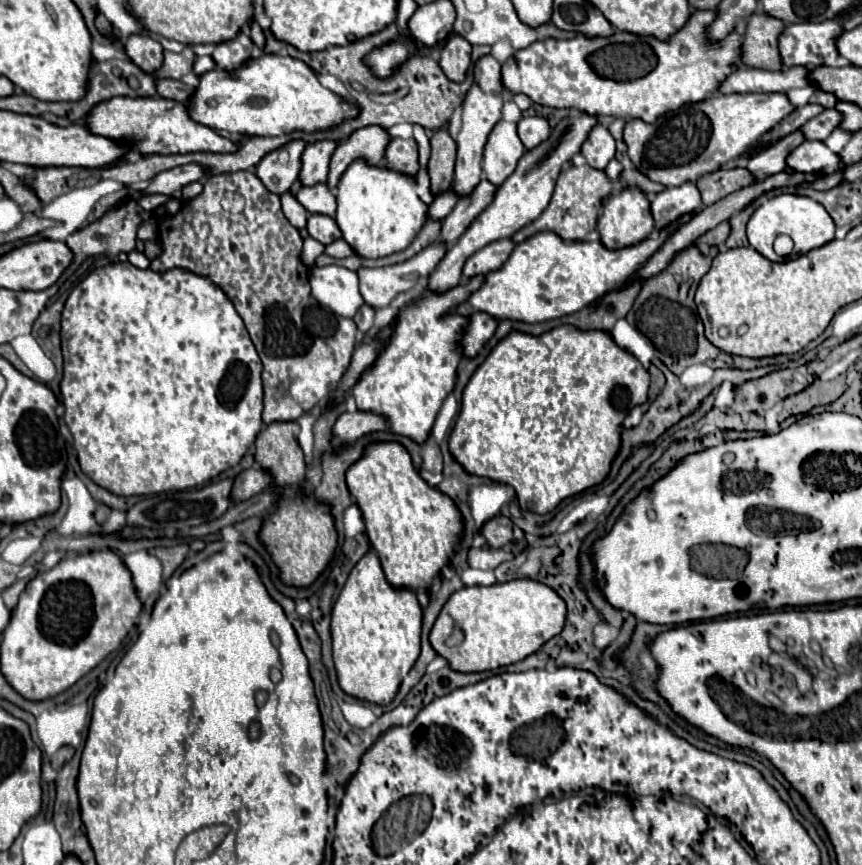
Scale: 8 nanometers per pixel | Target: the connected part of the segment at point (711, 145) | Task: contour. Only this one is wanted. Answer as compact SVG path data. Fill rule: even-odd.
M726 94L710 96L704 102L682 106L672 114L658 118L654 124L630 120L624 128L624 140L632 164L650 180L664 186L680 186L704 172L718 170L756 144L772 126L788 116L796 106L786 94Z

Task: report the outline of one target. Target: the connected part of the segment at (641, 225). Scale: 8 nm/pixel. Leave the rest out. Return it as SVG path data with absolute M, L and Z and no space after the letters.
M628 186L618 196L608 196L604 200L602 216L598 218L598 226L596 228L598 228L600 236L602 236L602 244L606 248L610 248L610 250L632 246L632 244L648 238L654 232L654 222L652 222L650 202L648 202L646 194L636 186Z

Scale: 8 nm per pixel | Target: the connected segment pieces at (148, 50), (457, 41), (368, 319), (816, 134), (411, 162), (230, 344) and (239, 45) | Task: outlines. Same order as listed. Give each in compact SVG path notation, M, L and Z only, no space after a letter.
M130 34L126 38L124 50L128 58L148 74L162 66L162 44L150 34Z
M450 34L446 38L446 44L440 50L440 66L450 80L454 82L464 80L466 70L470 66L470 52L472 44L460 38L460 34Z
M368 304L360 306L360 310L358 310L356 316L354 316L354 322L356 322L356 326L358 326L358 330L360 330L362 334L372 328L372 320L374 320L374 310L372 310L372 306L368 306Z
M828 108L822 114L818 114L812 120L808 120L800 130L804 132L806 140L826 140L828 134L834 128L838 128L842 120L844 120L842 112L838 112L836 108Z
M394 138L388 144L386 150L388 168L404 172L404 174L416 174L418 172L418 144L414 138Z
M112 262L92 270L68 296L62 310L62 354L64 354L64 376L60 382L62 404L66 408L64 420L74 436L74 448L78 452L80 468L96 484L120 496L134 494L158 494L166 490L186 490L200 486L220 472L236 466L246 450L254 444L262 428L262 362L250 340L250 334L236 314L232 302L220 286L210 278L192 274L190 270L172 268L166 272L140 270L130 262Z
M238 32L238 36L234 40L216 44L214 52L212 52L212 58L214 58L214 62L216 62L218 68L236 70L238 66L242 66L250 58L252 46L254 44L252 44L250 36L244 34L244 32Z

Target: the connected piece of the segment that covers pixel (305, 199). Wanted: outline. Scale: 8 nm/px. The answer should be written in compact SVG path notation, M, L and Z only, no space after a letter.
M316 184L316 186L302 186L296 194L298 202L312 214L328 214L334 216L336 212L336 198L330 192L328 184Z

